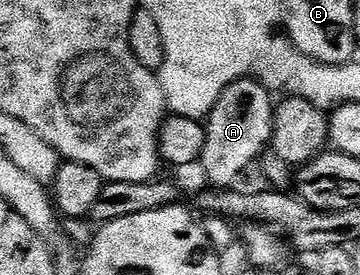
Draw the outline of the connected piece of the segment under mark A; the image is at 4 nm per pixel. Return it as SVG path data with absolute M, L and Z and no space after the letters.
M234 80L217 98L211 115L206 117L207 141L203 147L201 165L208 185L227 190L251 163L268 151L275 121L275 104L272 93L258 80Z

